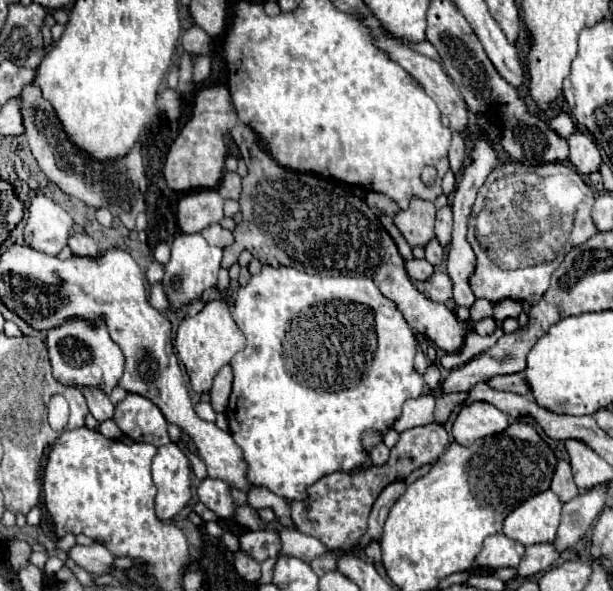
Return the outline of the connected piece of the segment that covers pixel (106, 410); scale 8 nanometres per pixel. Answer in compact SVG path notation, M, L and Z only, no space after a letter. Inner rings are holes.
M82 387L82 395L88 403L88 409L90 409L90 415L96 419L96 421L106 421L106 419L112 419L114 415L114 405L110 403L108 395L96 387Z

